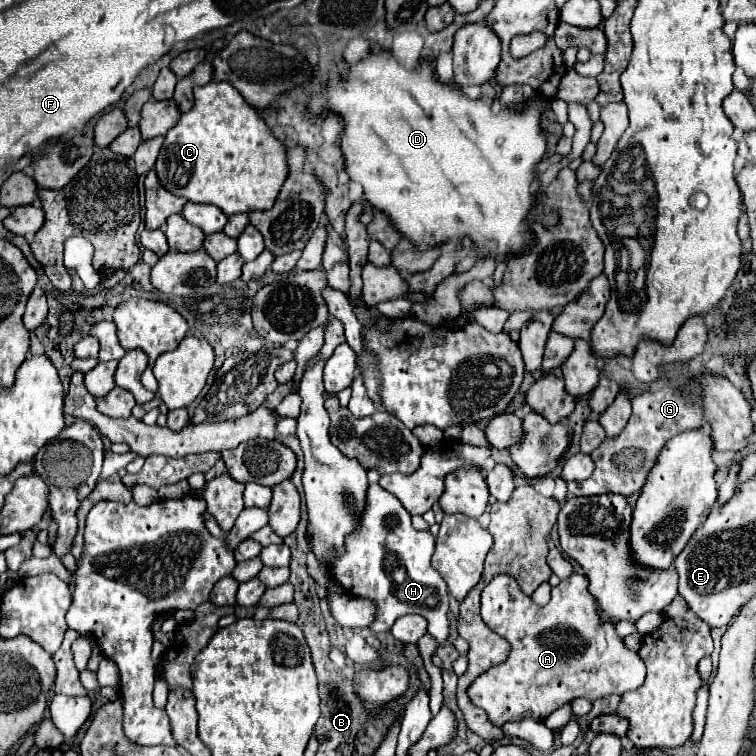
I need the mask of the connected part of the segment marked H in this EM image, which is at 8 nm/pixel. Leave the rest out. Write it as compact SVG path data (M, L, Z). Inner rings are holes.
M369 484L365 510L357 518L355 530L345 536L343 554L335 552L329 558L329 564L335 580L349 594L367 598L375 604L377 612L375 620L369 624L371 632L389 632L399 616L421 614L427 620L427 632L443 644L449 634L449 592L445 588L445 580L441 580L439 572L431 568L433 550L433 534L415 530L405 506L401 506L401 502L379 484ZM391 552L395 554L393 562Z

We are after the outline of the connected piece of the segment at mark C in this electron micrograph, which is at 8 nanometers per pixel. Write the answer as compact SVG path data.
M209 82L195 88L195 104L181 120L165 134L155 172L165 190L187 198L189 202L203 202L219 206L227 216L239 212L265 210L273 206L281 180L285 180L285 148L265 126L257 110L245 104L243 96L229 82Z

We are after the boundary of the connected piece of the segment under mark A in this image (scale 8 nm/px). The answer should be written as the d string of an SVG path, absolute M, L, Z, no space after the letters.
M577 572L551 588L551 600L545 606L537 606L529 596L525 596L519 584L509 580L507 574L497 574L481 594L481 616L493 632L503 634L503 638L511 644L509 658L503 664L479 674L467 688L471 704L483 708L495 726L523 718L543 722L553 710L561 708L573 698L595 700L609 694L623 696L629 690L637 690L645 682L645 664L641 656L623 644L623 638L615 632L613 624L607 622L605 628L597 614L597 602L587 590L585 576Z

